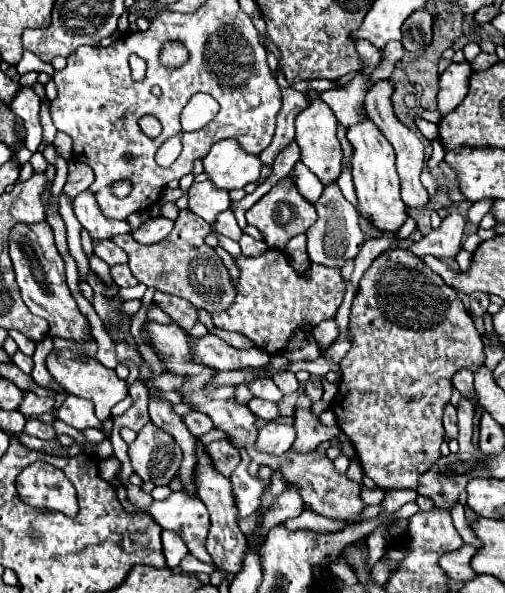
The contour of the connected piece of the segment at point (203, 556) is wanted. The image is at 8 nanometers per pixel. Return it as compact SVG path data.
M177 490L163 502L155 500L143 512L151 514L161 528L177 532L195 558L211 564L217 572L221 572L221 568L211 560L205 546L199 546L201 542L205 542L209 532L209 512L197 496Z

